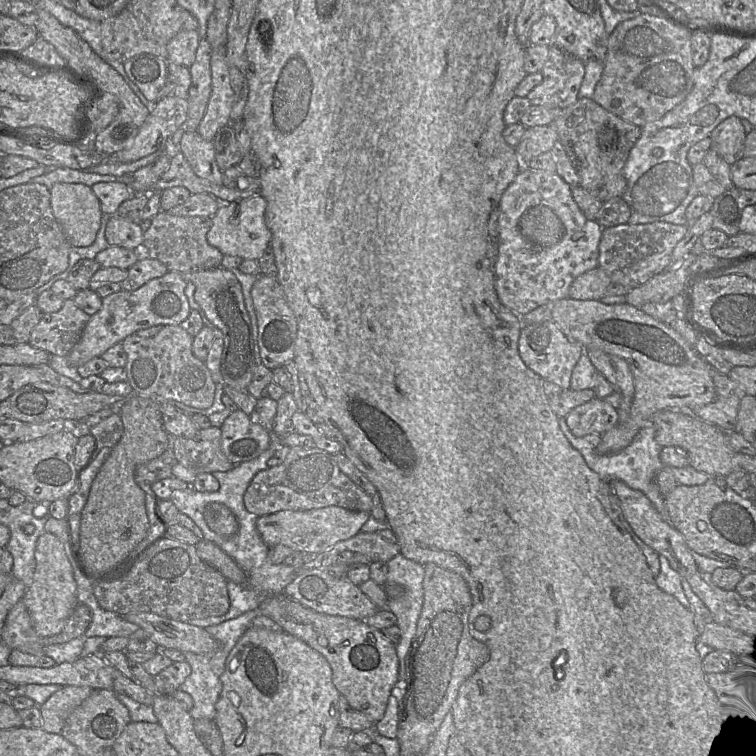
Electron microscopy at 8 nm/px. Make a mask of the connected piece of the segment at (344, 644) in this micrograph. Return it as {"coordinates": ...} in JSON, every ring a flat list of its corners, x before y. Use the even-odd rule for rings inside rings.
{"coordinates":[[285,594,268,597,258,609,261,615,276,622,284,632,303,641,327,660,332,670,332,682,338,692,346,698,350,707,362,712,374,723,383,718,392,690,399,680,399,675,395,645,385,638,382,632,367,626,362,620,318,613]]}

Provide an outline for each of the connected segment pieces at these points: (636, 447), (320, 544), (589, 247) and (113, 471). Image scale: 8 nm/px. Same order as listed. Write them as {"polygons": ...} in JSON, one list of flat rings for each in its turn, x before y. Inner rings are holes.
{"polygons":[[[560,417,559,423,561,430,571,445,582,454,589,468,596,472,603,482,610,483,613,480,620,480,630,488,641,491,650,499,663,519,670,521,665,506,665,497,661,494,656,483,656,476,664,467,660,460,660,453,663,447,659,445,654,438,655,428,651,421,639,430,632,442,626,448,619,452,606,455,598,454,583,437,575,436,567,424,566,417]],[[339,506,311,510,282,510,259,516,256,528,269,548,284,545,292,549,294,553,320,554,339,541,347,540,358,534,370,515,370,512,351,511]],[[523,168,502,196,499,215,499,252,495,262,495,290,504,306,520,317,544,304,553,304,568,297,573,281,581,274,599,267,599,243,603,228,596,220,588,219,578,207,572,194,572,186,556,172]],[[133,392,129,395,127,395,128,399,126,399,120,406,119,406,119,415,122,419,122,423,124,426,124,431,122,434,121,439,119,442,112,448,111,453,109,457,106,459,104,464,101,466,97,476,95,477,88,500,86,502,85,507,83,508,81,512,81,518,80,518,80,546,78,546,79,553,87,566,87,568,90,571,103,571,124,557,126,557,128,554,132,553,135,547,146,537,148,530,149,530,149,519,146,512,146,493,144,490,142,490,139,485,135,481,135,469,138,465,145,465,147,462,149,462,152,459,157,458,160,456,169,446,170,446,170,439,172,436,170,436,165,428,163,423,163,414,161,412,161,405,160,402,151,398,144,398,140,397,138,395,134,395]]]}

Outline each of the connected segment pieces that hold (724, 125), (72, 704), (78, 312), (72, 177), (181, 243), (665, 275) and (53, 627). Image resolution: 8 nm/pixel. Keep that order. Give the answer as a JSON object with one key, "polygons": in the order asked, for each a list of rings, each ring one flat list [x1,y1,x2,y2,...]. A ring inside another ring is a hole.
{"polygons":[[[730,116,722,121,710,134,711,149,729,165,743,158,746,132,741,119]],[[62,686,39,706,42,729,48,733,61,734,70,713,93,692,94,689,90,687]],[[73,299,64,300,59,311,43,313,28,343,49,354,67,357,80,340,90,317]],[[59,167,43,175,34,177,31,182,42,184,48,189,51,189,56,183,80,183,92,187,99,182,114,182,118,180,125,180,125,178,118,178,113,175,101,175,85,170]],[[160,211,144,232,142,253,162,262,169,271,179,273,195,272,219,267,223,254,207,241,207,233,212,226,211,217,175,216,167,211]],[[690,252,676,270,664,270,626,294,627,304,640,307,646,303,665,303,680,294,690,266,697,256]],[[44,532,35,549,36,568,32,584,22,598,37,635,41,638,59,634,78,605,77,584,65,544,54,534]]]}

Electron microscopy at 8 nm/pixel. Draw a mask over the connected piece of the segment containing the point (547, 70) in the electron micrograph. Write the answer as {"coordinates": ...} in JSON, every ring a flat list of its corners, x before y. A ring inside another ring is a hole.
{"coordinates":[[551,45,542,70,542,81,527,95,531,105,566,108,579,99,578,93,585,74,584,63]]}

